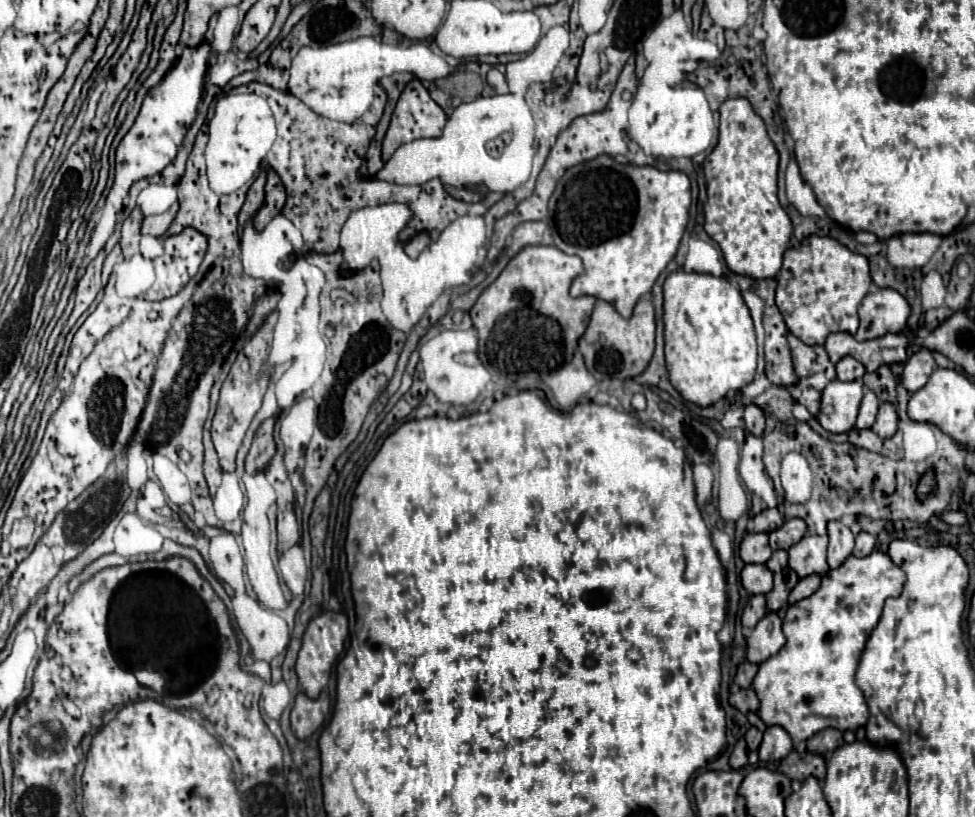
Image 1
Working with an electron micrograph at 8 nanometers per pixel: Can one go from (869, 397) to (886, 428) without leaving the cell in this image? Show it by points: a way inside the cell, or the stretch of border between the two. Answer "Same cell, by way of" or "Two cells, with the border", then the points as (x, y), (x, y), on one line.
Two cells, with the border (871, 429), (871, 427), (874, 425), (874, 422), (876, 421), (876, 416), (878, 415), (878, 410), (881, 401)

